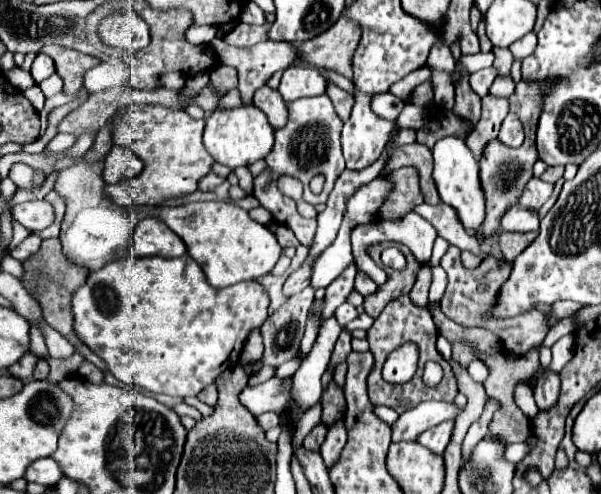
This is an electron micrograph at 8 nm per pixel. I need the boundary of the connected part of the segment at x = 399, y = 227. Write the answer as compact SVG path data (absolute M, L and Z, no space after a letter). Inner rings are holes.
M409 212L409 214L405 214L405 216L399 218L399 220L375 220L368 224L363 224L363 226L359 226L359 228L351 234L353 260L355 260L355 264L357 264L357 270L363 272L363 274L367 274L367 276L379 286L379 284L385 284L385 282L387 282L387 274L385 274L383 270L373 270L371 258L369 258L367 252L365 252L365 248L367 248L369 244L387 241L405 244L405 246L411 250L411 254L415 256L415 260L417 260L419 264L425 264L425 262L431 258L431 248L433 248L433 240L435 240L435 238L437 238L437 230L435 230L427 220L423 220L419 214L415 214L415 212ZM415 242L419 242L419 244L415 244Z

